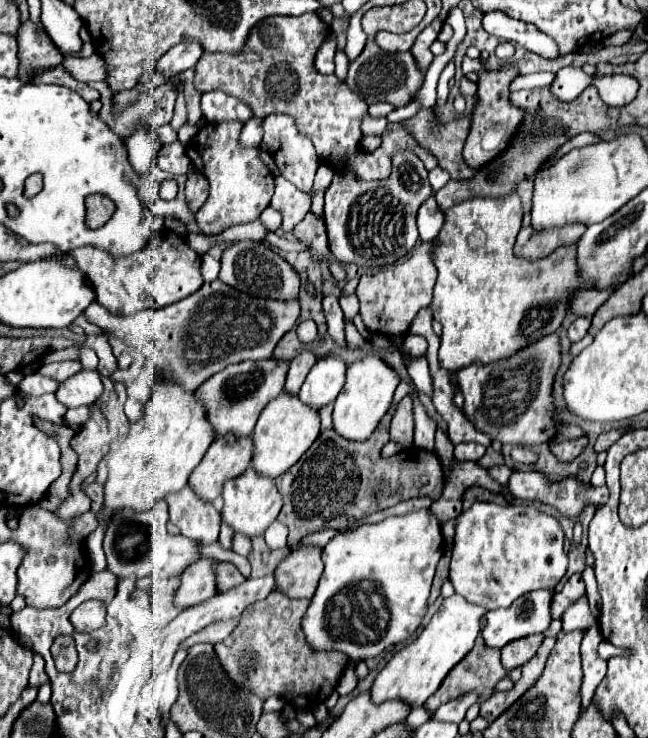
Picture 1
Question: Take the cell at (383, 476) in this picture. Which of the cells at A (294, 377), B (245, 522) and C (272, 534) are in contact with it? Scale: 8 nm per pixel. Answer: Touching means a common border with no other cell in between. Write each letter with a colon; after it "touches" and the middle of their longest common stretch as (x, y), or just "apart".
A: apart
B: touches (282, 499)
C: touches (287, 530)

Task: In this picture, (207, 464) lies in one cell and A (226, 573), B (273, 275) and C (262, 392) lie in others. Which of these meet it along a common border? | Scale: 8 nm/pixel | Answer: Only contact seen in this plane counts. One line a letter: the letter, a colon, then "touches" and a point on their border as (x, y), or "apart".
A: apart
B: apart
C: touches (234, 433)

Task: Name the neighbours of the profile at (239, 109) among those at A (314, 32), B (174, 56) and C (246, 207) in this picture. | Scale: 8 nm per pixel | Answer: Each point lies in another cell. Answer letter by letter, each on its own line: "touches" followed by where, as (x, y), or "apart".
A: touches (234, 97)
B: apart
C: touches (226, 119)

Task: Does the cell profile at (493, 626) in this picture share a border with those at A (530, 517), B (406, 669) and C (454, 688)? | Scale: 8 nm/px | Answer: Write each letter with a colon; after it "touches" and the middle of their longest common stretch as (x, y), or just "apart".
A: touches (519, 597)
B: touches (483, 622)
C: touches (487, 645)

